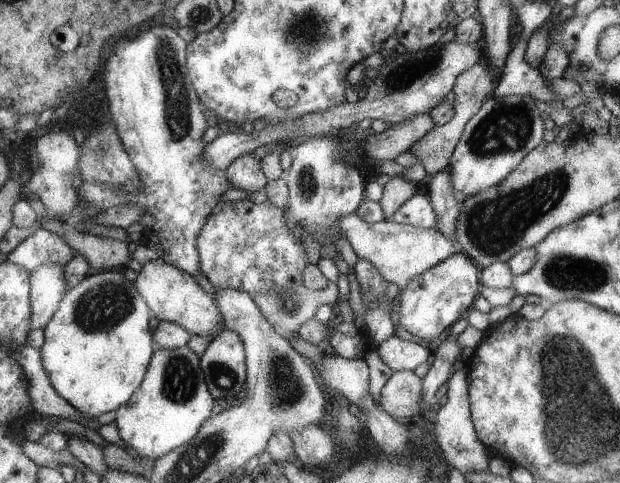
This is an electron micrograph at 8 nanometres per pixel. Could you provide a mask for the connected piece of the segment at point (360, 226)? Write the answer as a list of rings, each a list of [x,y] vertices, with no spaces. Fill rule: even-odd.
[[[355,213],[341,216],[337,228],[343,232],[358,259],[365,258],[371,261],[383,279],[396,284],[399,289],[409,286],[411,280],[423,274],[425,270],[443,263],[454,254],[463,252],[457,242],[451,242],[451,238],[447,238],[439,230],[384,220],[369,224]]]

